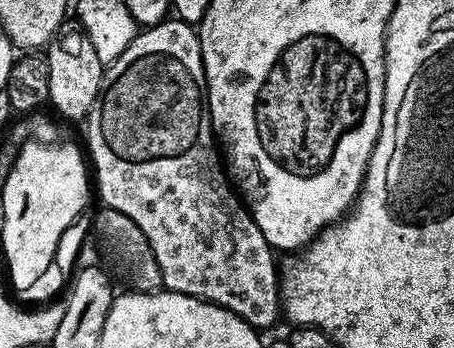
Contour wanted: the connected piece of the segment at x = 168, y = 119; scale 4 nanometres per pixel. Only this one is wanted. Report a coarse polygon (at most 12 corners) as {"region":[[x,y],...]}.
{"region":[[200,34],[104,70],[94,185],[163,288],[265,331],[278,261],[234,192]]}

